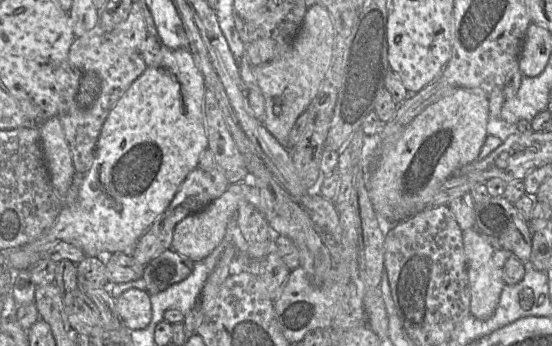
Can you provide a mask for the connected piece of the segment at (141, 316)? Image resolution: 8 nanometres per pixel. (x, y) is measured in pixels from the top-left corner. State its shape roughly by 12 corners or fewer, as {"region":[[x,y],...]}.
{"region":[[129,289],[115,300],[130,330],[151,321],[150,294]]}

